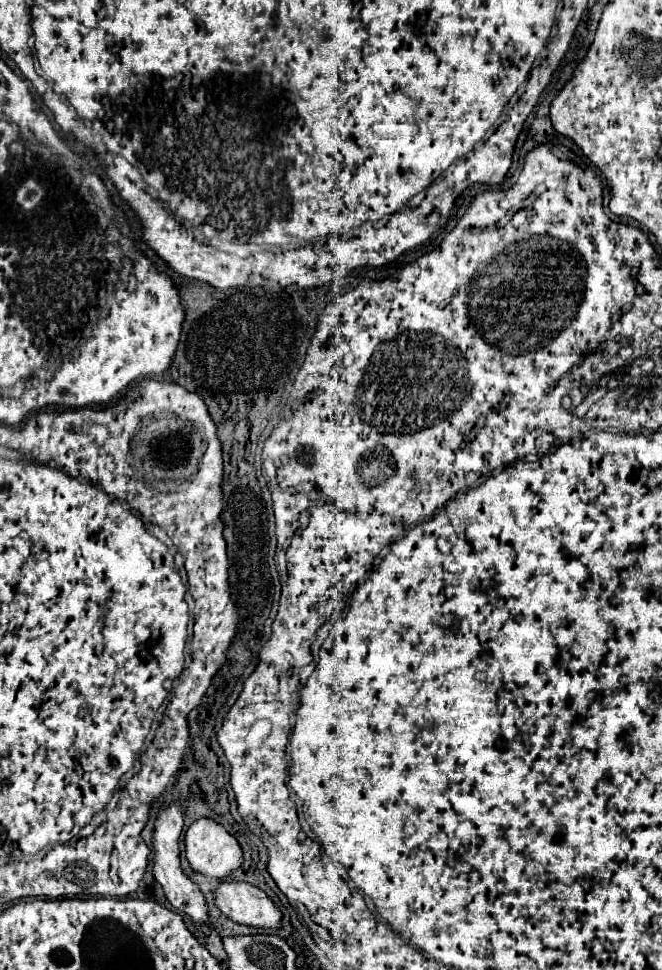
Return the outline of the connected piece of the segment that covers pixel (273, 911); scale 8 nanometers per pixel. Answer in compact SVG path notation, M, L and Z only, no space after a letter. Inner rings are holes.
M239 881L221 883L215 891L215 903L231 921L259 927L259 929L279 929L281 911L279 907L257 887Z

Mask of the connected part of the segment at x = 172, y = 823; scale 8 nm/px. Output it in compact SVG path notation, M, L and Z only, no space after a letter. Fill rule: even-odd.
M169 805L159 813L159 819L155 821L155 835L153 835L153 851L155 851L155 867L153 867L153 875L155 879L161 883L165 897L169 899L169 903L177 909L187 913L195 923L205 925L209 919L209 909L207 909L207 901L205 895L201 893L201 889L197 887L197 883L193 883L187 875L183 875L181 871L181 863L179 863L179 837L183 831L183 813L181 807Z

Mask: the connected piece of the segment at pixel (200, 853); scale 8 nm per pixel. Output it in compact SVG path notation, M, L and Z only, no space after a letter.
M199 819L187 829L185 849L191 869L211 879L225 879L243 865L239 841L211 819Z

